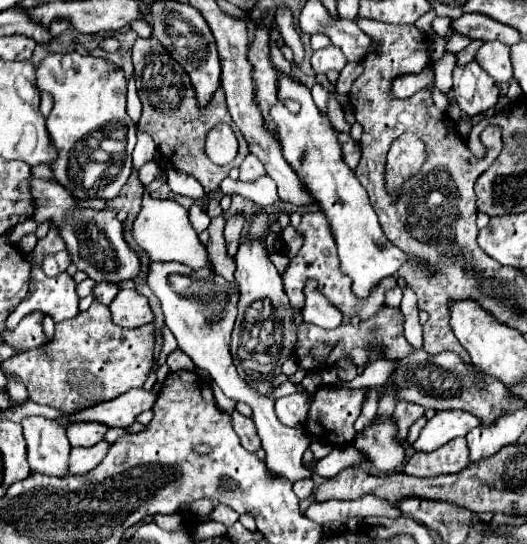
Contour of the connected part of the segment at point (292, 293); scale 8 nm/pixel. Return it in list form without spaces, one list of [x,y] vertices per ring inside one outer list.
[[[307,212],[307,214],[303,214],[303,220],[297,230],[305,236],[305,242],[303,242],[303,248],[299,250],[299,254],[291,260],[291,264],[283,276],[285,292],[295,310],[303,308],[303,304],[305,304],[303,286],[309,278],[315,278],[319,282],[319,290],[323,292],[323,296],[333,306],[337,306],[345,316],[351,318],[351,316],[363,314],[363,320],[374,316],[385,304],[385,292],[398,286],[395,276],[387,276],[379,282],[379,286],[372,291],[367,300],[355,300],[355,294],[351,292],[351,280],[347,280],[347,276],[343,276],[343,272],[339,268],[339,256],[337,256],[337,248],[335,248],[335,240],[333,240],[333,232],[331,232],[327,216],[323,216],[323,212]]]

